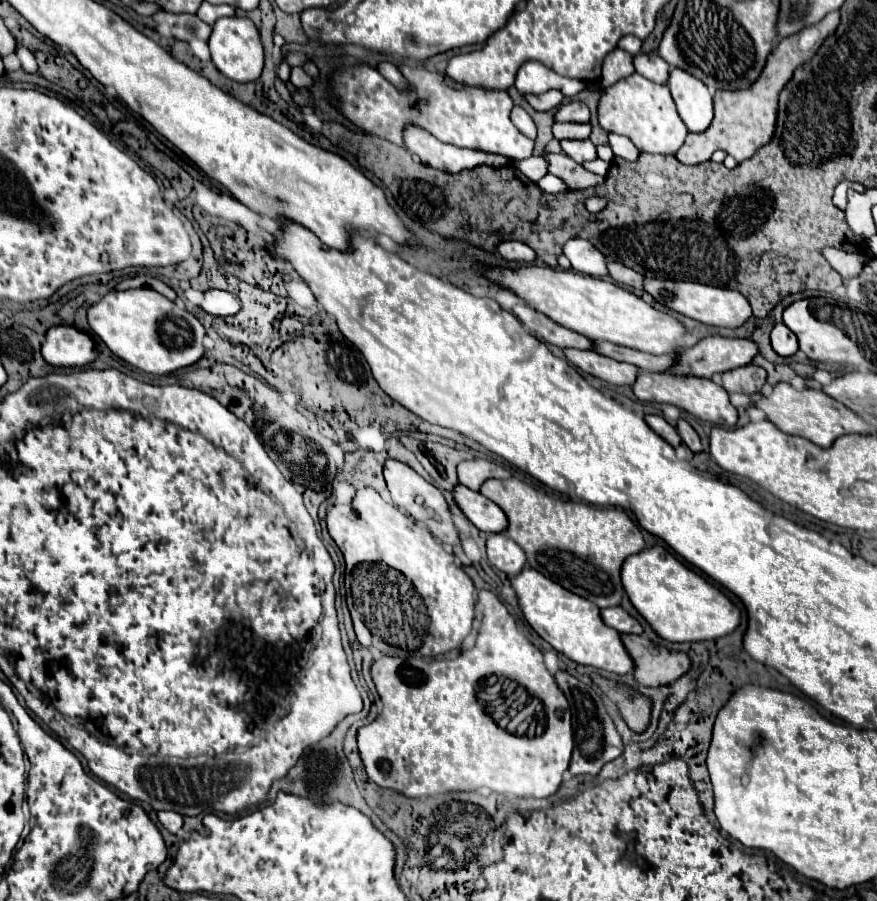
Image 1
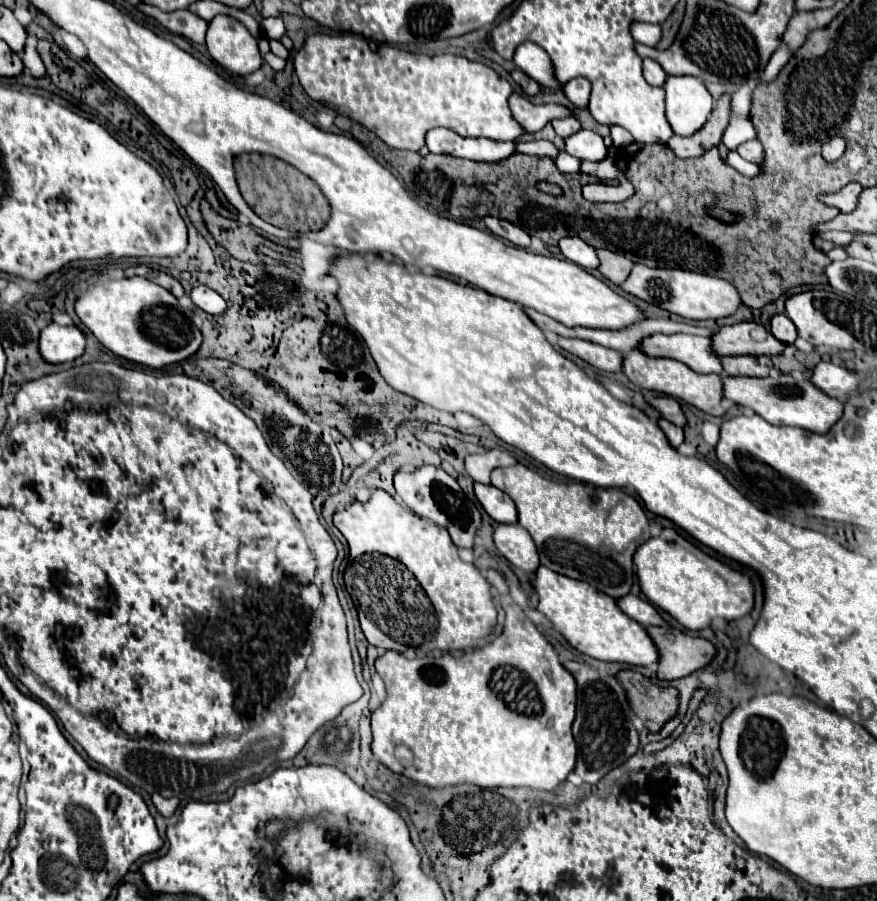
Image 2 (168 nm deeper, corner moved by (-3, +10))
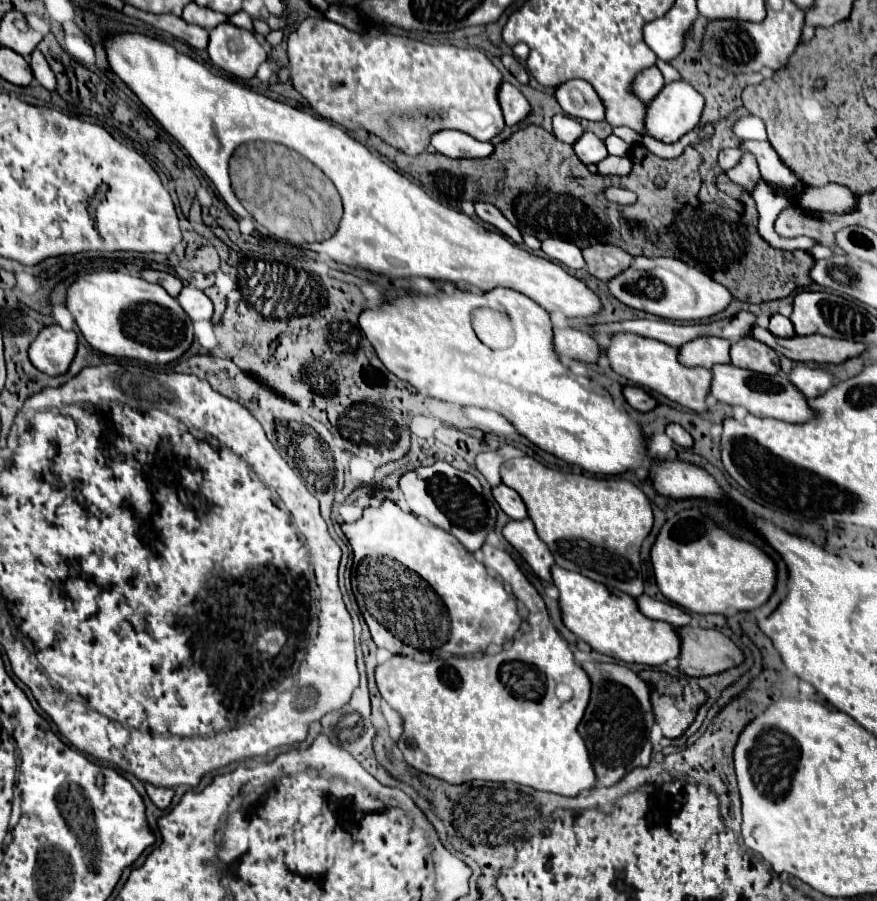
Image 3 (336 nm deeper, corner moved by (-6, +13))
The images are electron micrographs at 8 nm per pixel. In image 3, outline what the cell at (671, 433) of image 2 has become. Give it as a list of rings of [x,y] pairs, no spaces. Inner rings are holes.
[[[668,423],[668,425],[666,425],[666,435],[668,435],[674,443],[678,443],[678,445],[682,445],[682,447],[692,447],[692,435],[690,435],[682,425],[678,425],[678,423]]]

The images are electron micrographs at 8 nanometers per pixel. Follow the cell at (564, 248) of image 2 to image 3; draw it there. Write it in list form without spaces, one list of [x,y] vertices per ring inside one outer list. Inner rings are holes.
[[[546,239],[546,241],[542,241],[542,251],[546,253],[548,259],[558,261],[560,265],[564,265],[568,269],[584,269],[586,267],[580,247],[576,247],[570,241]]]

